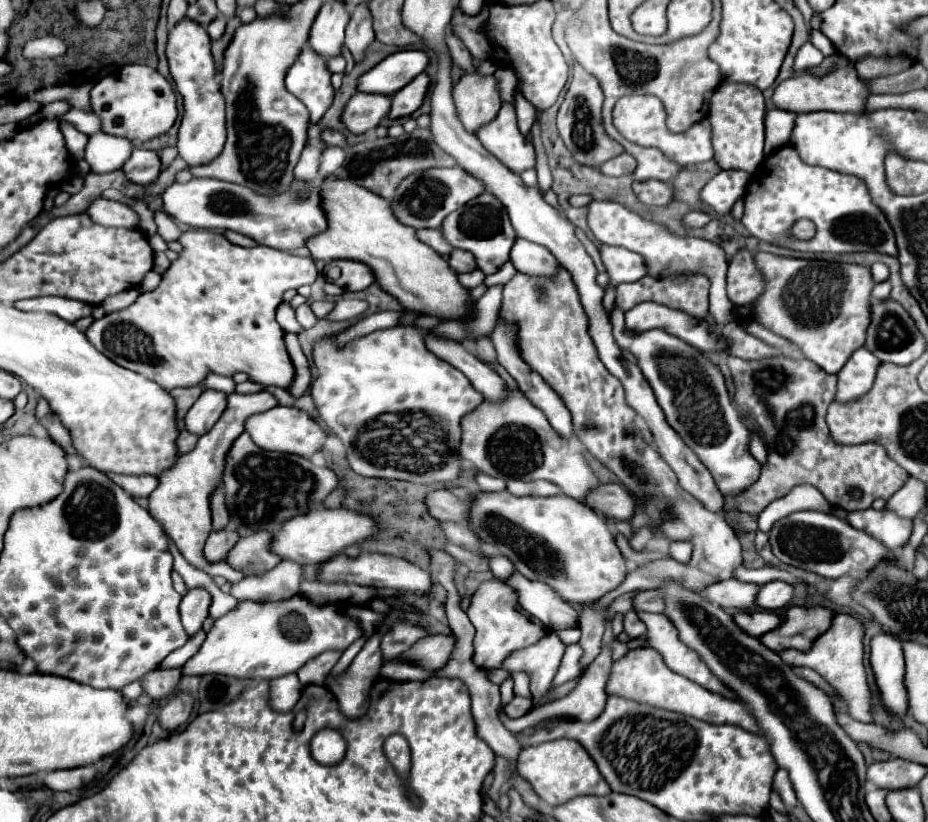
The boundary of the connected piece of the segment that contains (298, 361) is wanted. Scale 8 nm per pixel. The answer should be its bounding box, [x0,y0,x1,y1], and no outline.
[284,334,310,396]

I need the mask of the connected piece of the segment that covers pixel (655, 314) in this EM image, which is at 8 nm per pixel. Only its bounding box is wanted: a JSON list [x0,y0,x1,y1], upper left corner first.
[626,302,726,352]

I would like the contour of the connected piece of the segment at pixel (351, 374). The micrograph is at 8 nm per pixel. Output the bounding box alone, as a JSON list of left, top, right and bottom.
[310,326,482,484]

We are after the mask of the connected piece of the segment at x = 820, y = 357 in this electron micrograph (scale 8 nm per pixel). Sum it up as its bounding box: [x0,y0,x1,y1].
[754,252,874,374]

